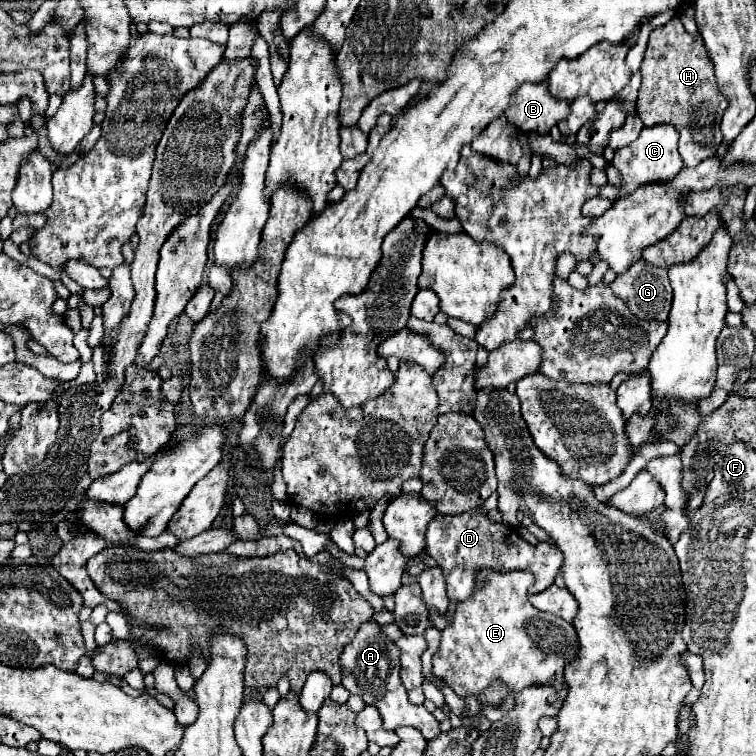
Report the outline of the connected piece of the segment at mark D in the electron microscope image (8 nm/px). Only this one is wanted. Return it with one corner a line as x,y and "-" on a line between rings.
479,507
455,517
437,515
427,527
425,549
443,569
449,599
457,599
457,601
469,599
473,591
481,585
479,571
497,571
497,573
507,573
507,571
517,571
517,569
529,571
535,575
533,593
539,593
539,591
545,591
553,583
555,573
563,565
563,553
555,545
549,545
549,543
529,545
517,535
515,529
507,525
497,525
493,529
486,513
481,513

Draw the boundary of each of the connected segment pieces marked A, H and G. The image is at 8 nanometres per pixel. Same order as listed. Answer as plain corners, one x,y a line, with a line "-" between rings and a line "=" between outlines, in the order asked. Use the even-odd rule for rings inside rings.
367,621
361,625
357,631
355,639
343,649
341,653
341,669
343,669
343,687
349,693
363,693
363,701
367,705
373,705
379,709
383,717
383,727
385,729
397,729
401,725
415,727
427,737
427,741
435,739
439,731
439,721
423,707
423,705
413,705
407,699
407,691
399,679
399,649
393,645
391,639
383,637
379,625
375,621
=
679,17
671,19
663,27
657,27
655,31
651,31
649,43
645,49
645,57
641,63
641,87
639,87
639,95
637,95
637,115
641,117
641,121
647,127
653,127
659,123
669,123
669,125
677,127
677,131
681,133
679,153
687,167
695,167
703,159
715,155
719,143
723,141
721,117
723,117
725,109
727,109
727,99
719,91
719,85
715,81
715,67
711,63
711,57
703,45
703,41
691,37
683,29
=
637,261
611,283
613,293
627,303
629,311
639,319
667,321
671,307
671,285
667,269

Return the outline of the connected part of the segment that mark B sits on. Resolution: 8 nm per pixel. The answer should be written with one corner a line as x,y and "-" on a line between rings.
527,83
515,89
511,105
505,109
507,121
521,131
549,133
563,117
567,117
569,103
551,97
547,83

